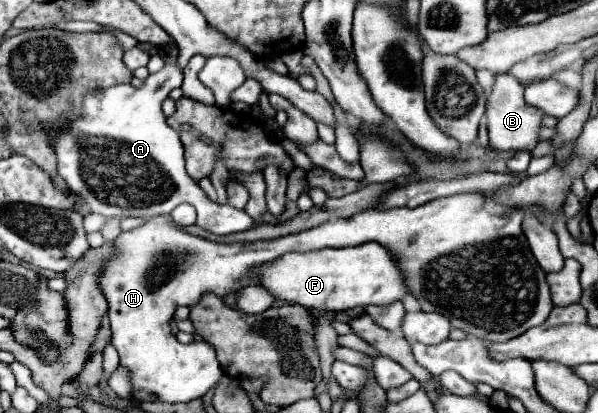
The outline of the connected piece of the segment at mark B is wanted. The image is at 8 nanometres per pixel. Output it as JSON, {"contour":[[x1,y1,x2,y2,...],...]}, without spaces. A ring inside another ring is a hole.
{"contour":[[502,73,496,75,494,89,488,97,486,105,488,115,488,133,490,133,490,145,500,151,532,151,536,143,540,141,540,127,544,113,524,101,524,87,510,75]]}

